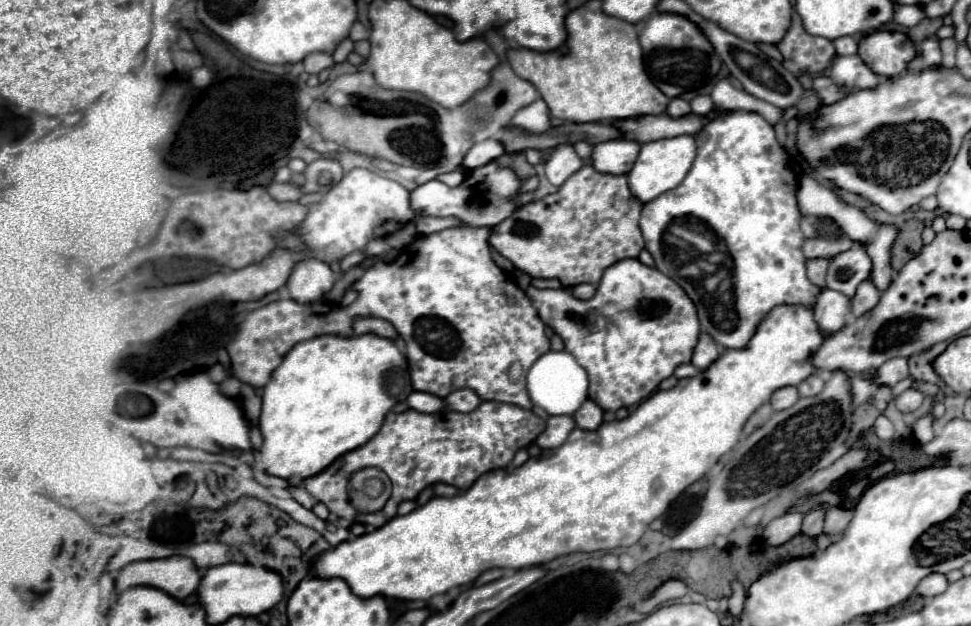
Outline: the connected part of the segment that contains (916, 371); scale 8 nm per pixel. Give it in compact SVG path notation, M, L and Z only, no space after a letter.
M939 343L939 345L933 345L929 351L921 353L921 355L913 355L909 361L911 361L911 377L917 377L917 381L929 381L929 383L941 383L941 379L933 373L931 369L931 361L947 347L947 343Z

